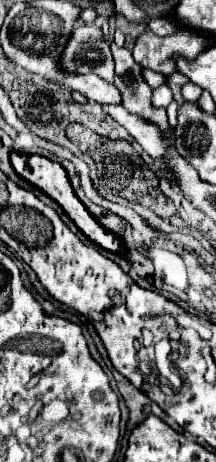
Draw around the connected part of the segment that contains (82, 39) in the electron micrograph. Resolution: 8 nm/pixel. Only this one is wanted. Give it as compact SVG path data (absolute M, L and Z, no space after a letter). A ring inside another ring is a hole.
M96 23L80 25L72 31L72 39L62 55L62 67L70 73L96 73L112 83L114 59L110 43L104 39L102 29Z

